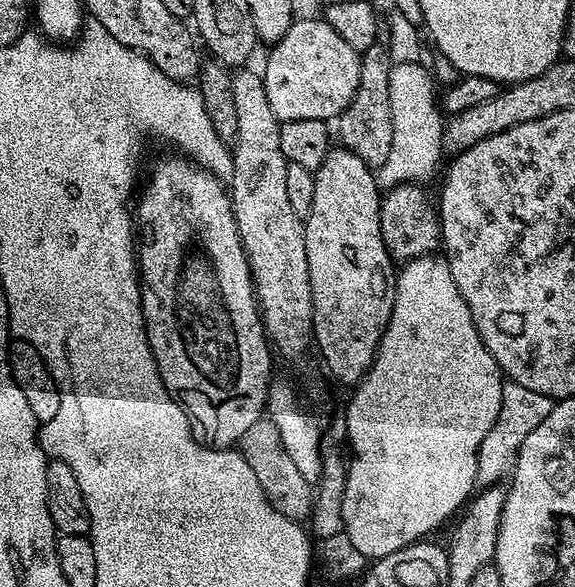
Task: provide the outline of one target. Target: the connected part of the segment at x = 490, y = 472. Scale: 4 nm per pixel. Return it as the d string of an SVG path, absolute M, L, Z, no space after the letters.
M515 381L503 382L500 413L497 415L492 429L485 435L483 443L478 448L477 484L479 486L489 487L499 484L513 472L521 443L524 443L524 439L548 417L555 404L552 397L541 395L538 391L531 391L528 387L523 387Z

